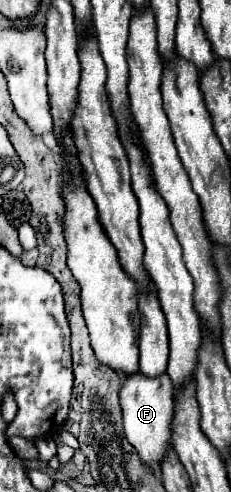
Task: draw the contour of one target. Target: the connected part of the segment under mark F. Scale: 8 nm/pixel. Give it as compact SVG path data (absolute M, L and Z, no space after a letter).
M144 374L128 376L120 388L120 404L124 412L126 440L136 448L146 468L160 466L166 454L172 450L172 420L174 420L172 380L166 374L160 378L148 378Z

